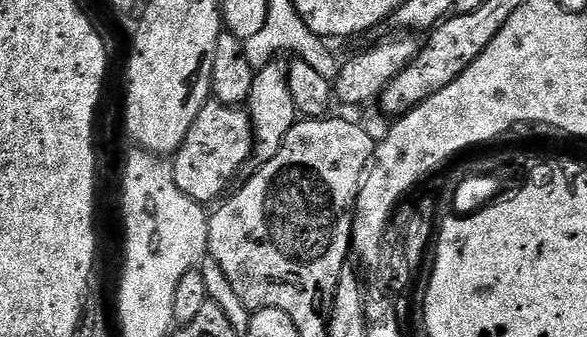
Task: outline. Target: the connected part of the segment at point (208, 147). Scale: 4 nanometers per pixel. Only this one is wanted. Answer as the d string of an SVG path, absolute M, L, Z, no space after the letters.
M211 99L200 115L196 115L196 123L192 123L184 143L173 154L176 187L199 203L217 202L235 184L234 176L245 167L246 161L248 165L253 152L254 132L249 112L245 108Z

